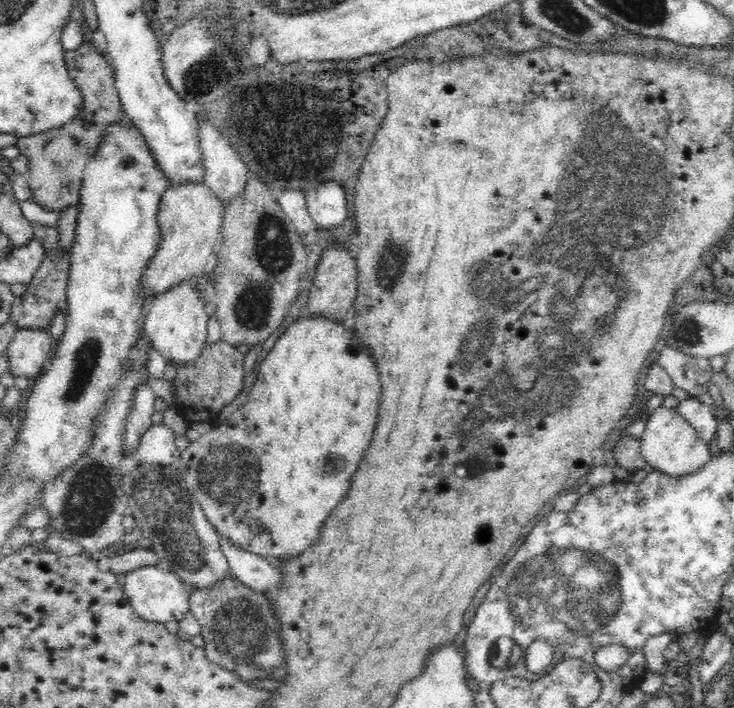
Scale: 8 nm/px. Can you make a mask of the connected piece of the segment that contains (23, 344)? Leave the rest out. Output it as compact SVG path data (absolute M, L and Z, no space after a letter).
M20 328L14 334L7 358L12 375L36 378L51 358L55 340L48 331L40 328Z

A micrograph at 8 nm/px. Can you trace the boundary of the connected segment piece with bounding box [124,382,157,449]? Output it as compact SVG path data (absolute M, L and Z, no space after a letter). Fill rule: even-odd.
M138 382L132 392L132 406L130 406L125 418L126 449L133 449L139 441L141 434L150 426L150 414L155 409L157 398L147 382Z

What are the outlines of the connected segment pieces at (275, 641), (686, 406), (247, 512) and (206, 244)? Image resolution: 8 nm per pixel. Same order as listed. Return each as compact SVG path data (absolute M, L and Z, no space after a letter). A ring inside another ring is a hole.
M226 575L212 586L192 585L189 606L200 623L204 649L210 661L238 674L244 682L251 678L267 678L272 668L281 666L285 654L281 651L274 605L262 591L250 589L232 575Z
M690 397L677 405L678 412L692 425L704 442L713 441L716 434L715 412Z
M318 313L302 315L302 318L296 318L294 322L285 324L283 327L284 334L276 340L268 355L260 362L248 402L234 411L223 424L214 426L210 432L202 435L198 440L190 441L189 445L181 452L179 461L172 464L172 466L178 467L179 474L186 483L187 492L201 504L207 519L218 534L230 537L242 549L267 557L270 562L273 562L274 558L280 560L290 555L297 555L314 542L319 528L322 526L322 521L331 508L334 508L334 504L340 502L342 496L346 494L346 490L350 486L348 478L354 474L364 448L368 448L368 444L370 444L370 438L372 438L376 420L378 420L382 397L378 366L371 350L359 342L354 329L350 330L344 325L344 322L331 320L326 315Z
M174 181L162 195L158 221L162 229L162 240L156 256L146 268L144 295L156 296L182 279L198 279L206 276L208 258L216 251L222 233L224 202L202 181Z

